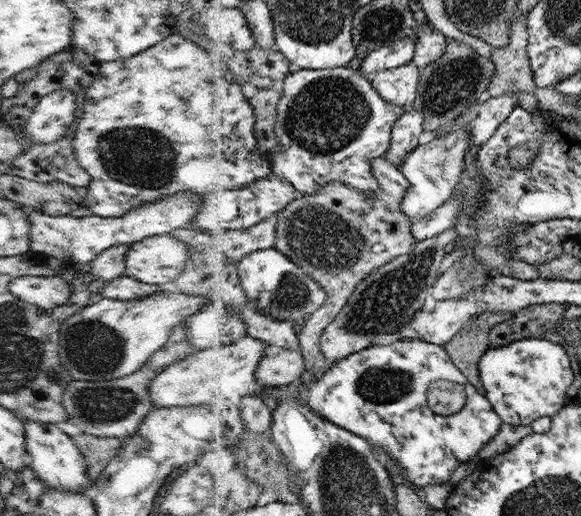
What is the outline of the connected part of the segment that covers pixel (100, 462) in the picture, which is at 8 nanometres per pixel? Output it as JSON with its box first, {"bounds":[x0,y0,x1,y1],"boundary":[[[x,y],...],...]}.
{"bounds":[71,433,122,482],"boundary":[[[82,433],[71,438],[85,457],[87,474],[92,482],[105,470],[122,447],[122,443],[117,437],[95,437]]]}

